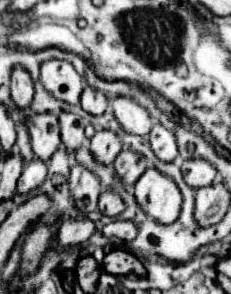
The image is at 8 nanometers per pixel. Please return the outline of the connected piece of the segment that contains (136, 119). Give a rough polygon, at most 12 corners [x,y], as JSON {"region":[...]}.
{"region":[[131,96],[111,100],[115,118],[145,136],[153,128],[149,112]]}

